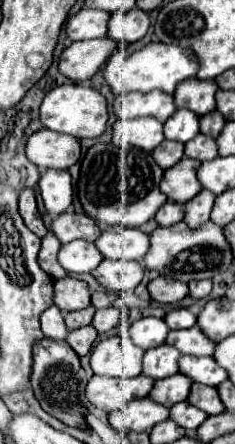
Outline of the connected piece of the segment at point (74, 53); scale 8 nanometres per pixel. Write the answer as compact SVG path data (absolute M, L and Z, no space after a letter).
M113 38L79 40L67 46L59 56L59 72L73 82L89 80L115 52L117 42Z

